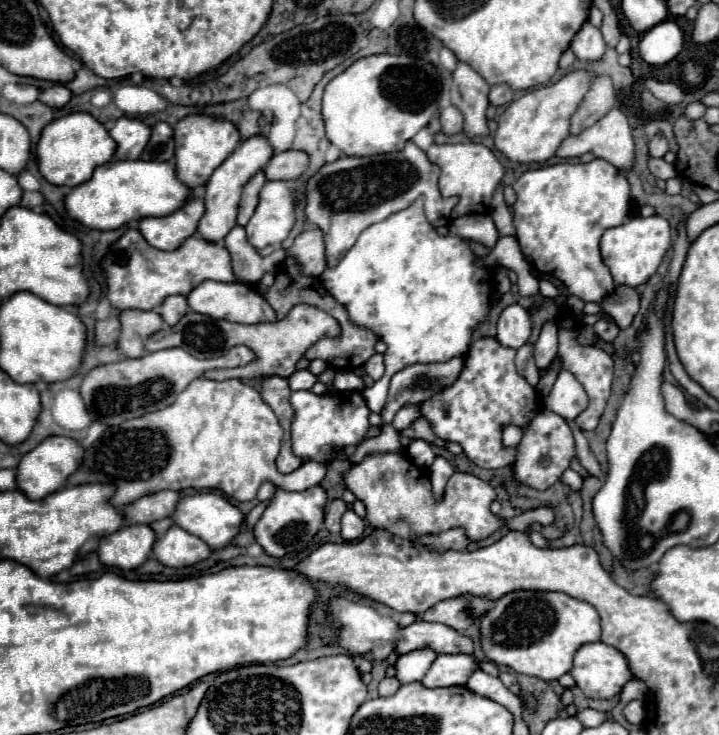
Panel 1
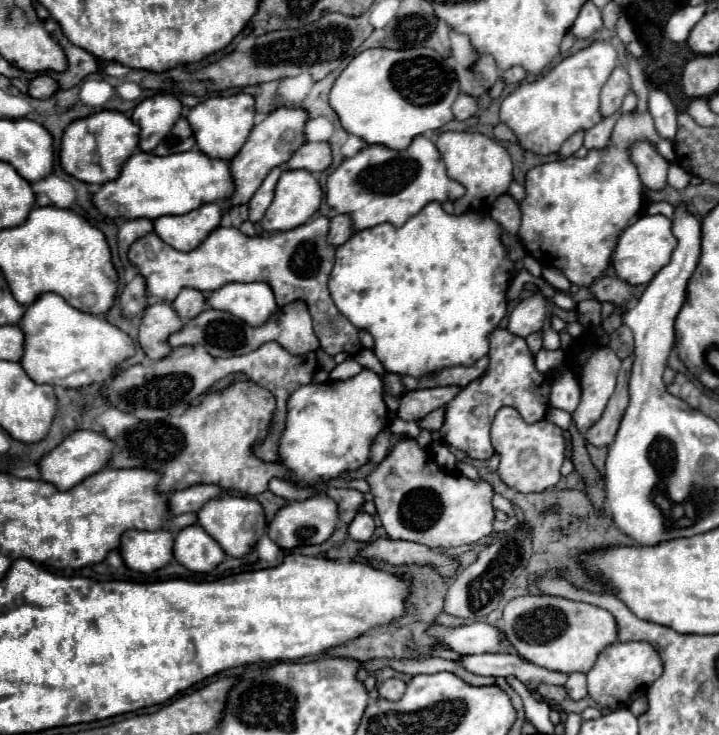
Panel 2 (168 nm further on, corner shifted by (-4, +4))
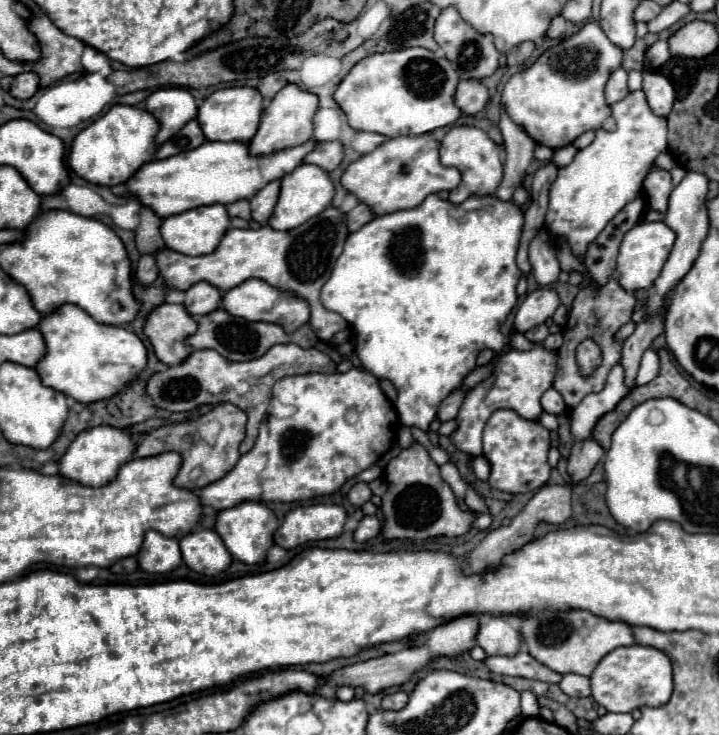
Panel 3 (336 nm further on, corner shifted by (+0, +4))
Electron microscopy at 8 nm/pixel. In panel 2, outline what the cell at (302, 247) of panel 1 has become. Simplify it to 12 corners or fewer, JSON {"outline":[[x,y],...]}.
{"outline":[[348,214],[332,218],[328,242],[340,246],[352,234]]}

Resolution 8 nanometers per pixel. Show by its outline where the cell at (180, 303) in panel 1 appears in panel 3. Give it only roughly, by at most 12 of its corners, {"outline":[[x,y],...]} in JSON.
{"outline":[[198,282],[184,292],[190,316],[218,308],[218,288]]}

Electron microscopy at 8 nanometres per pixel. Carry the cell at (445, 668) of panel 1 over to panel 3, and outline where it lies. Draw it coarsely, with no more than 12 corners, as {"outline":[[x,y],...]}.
{"outline":[[526,650],[488,656],[494,674],[558,684],[562,674],[538,664]]}

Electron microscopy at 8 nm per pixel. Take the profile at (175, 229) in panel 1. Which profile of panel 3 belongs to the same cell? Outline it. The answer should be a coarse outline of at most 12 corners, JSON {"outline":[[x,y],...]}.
{"outline":[[222,204],[164,218],[168,248],[210,254],[230,228]]}

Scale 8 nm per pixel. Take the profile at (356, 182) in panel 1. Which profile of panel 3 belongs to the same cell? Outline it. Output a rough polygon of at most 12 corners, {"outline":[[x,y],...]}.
{"outline":[[432,134],[390,138],[344,170],[374,216],[454,190]]}

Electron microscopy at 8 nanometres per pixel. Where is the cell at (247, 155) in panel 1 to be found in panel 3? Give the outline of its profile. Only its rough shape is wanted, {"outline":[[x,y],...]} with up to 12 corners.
{"outline":[[286,84],[248,144],[268,156],[312,140],[318,96]]}

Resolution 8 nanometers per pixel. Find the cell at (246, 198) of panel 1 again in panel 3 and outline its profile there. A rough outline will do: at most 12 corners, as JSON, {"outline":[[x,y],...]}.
{"outline":[[278,180],[250,198],[252,218],[266,224],[280,192]]}

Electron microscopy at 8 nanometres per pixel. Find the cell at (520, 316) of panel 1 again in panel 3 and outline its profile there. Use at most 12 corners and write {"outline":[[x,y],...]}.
{"outline":[[554,290],[530,292],[516,310],[514,330],[526,332],[552,318]]}

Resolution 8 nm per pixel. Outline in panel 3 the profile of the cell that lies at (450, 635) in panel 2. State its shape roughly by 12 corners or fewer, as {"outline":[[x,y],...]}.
{"outline":[[482,616],[476,644],[514,656],[522,640],[500,616]]}

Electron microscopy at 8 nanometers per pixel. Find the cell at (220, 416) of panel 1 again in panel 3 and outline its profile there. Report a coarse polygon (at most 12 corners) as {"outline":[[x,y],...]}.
{"outline":[[214,406],[218,434],[208,446],[198,424],[142,434],[134,458],[178,452],[174,486],[204,488],[240,458],[246,412]]}

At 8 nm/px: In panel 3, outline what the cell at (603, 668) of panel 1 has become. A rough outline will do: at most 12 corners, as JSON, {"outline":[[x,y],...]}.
{"outline":[[622,646],[590,674],[608,712],[662,706],[672,694],[670,658]]}

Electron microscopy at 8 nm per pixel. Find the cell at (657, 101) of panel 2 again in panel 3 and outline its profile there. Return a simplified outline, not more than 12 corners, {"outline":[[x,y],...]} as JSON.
{"outline":[[642,68],[642,90],[656,116],[668,116],[676,100],[668,78]]}

